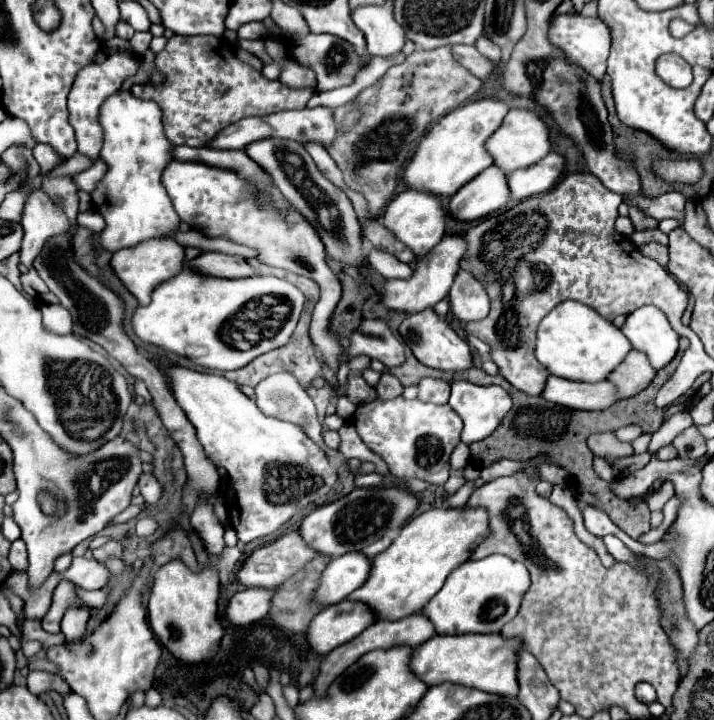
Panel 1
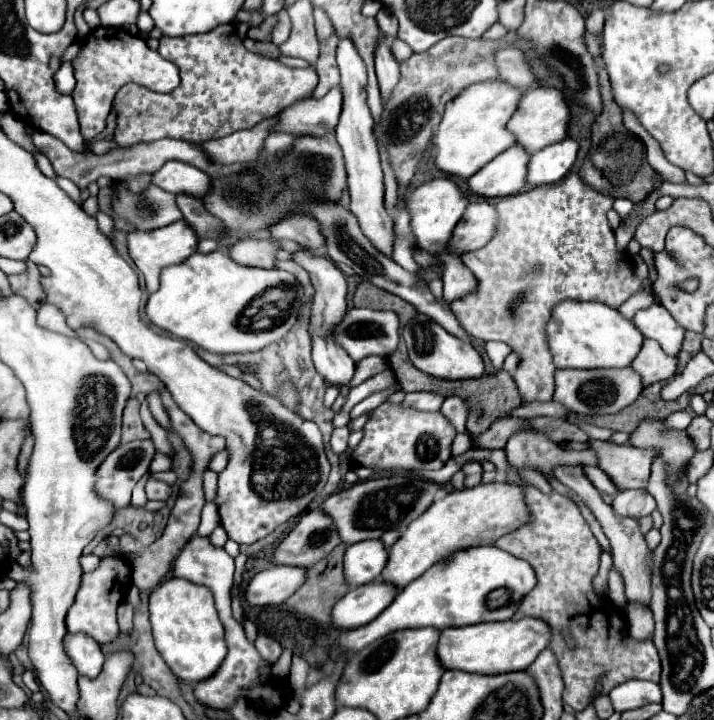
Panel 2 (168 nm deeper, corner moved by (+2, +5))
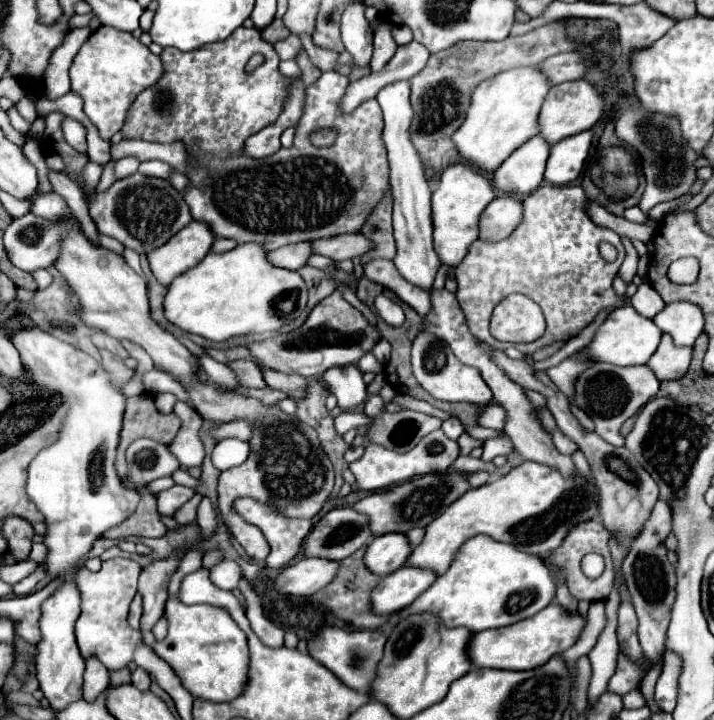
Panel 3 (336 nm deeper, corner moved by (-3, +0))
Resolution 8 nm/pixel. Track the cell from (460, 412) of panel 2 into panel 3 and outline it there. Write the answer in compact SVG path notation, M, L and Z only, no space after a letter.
M447 419L447 421L441 425L441 429L443 429L443 433L445 433L449 439L455 439L455 441L457 441L459 435L465 431L459 419Z

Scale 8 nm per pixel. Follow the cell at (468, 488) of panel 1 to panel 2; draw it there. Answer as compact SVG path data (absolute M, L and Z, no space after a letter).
M480 462L464 464L462 472L466 474L466 478L464 478L464 488L472 488L472 486L480 484L480 478L482 478L482 466L480 466Z

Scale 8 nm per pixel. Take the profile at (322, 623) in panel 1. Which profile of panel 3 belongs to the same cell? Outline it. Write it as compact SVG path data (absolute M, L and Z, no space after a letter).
M405 565L379 581L379 585L373 589L371 607L381 615L399 611L411 605L425 589L429 589L435 579L437 575L431 569Z

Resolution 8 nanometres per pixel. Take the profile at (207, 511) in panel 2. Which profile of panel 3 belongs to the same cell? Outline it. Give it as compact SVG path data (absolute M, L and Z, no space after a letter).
M198 549L189 550L183 558L179 569L169 579L169 601L165 607L169 633L163 641L153 645L153 651L173 667L183 687L191 695L213 703L233 701L245 691L249 681L247 637L241 629L237 629L237 625L233 625L233 619L225 613L225 609L209 607L207 604L183 605L175 599L183 577L202 566L202 553Z

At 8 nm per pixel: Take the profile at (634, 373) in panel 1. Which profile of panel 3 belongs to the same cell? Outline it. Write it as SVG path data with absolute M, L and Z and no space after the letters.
M663 335L661 345L657 347L657 351L653 353L647 365L657 373L659 381L677 379L685 375L691 361L691 353L693 347L677 347L671 335Z

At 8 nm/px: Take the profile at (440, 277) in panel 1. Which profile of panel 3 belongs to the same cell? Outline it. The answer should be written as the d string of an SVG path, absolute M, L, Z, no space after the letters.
M497 197L481 213L479 239L501 241L513 233L523 219L523 201L515 197Z

